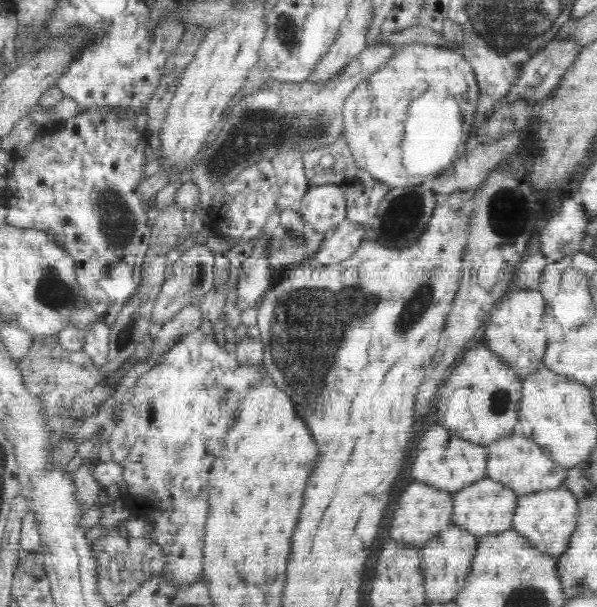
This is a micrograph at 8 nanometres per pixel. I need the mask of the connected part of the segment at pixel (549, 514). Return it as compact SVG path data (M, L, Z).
M566 487L538 491L519 496L512 528L523 535L532 548L551 556L560 557L568 550L572 534L578 525L578 504L575 495Z

